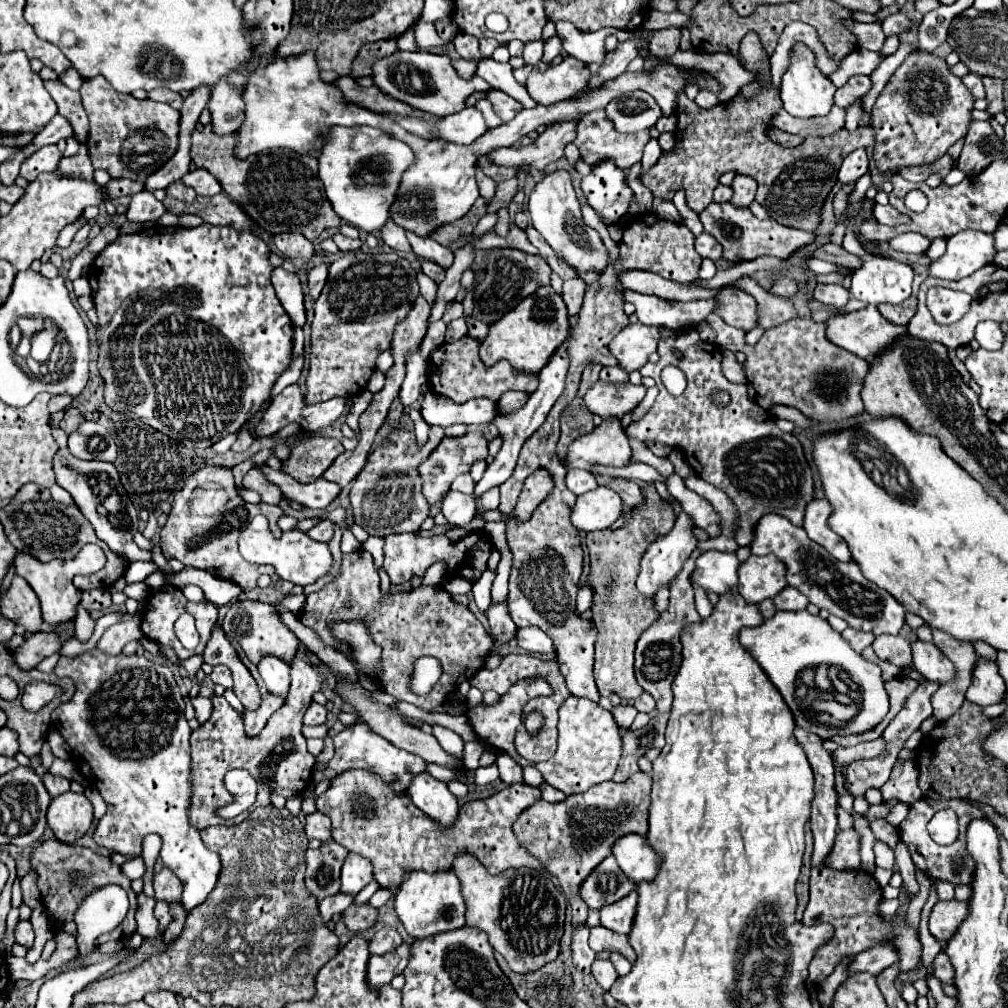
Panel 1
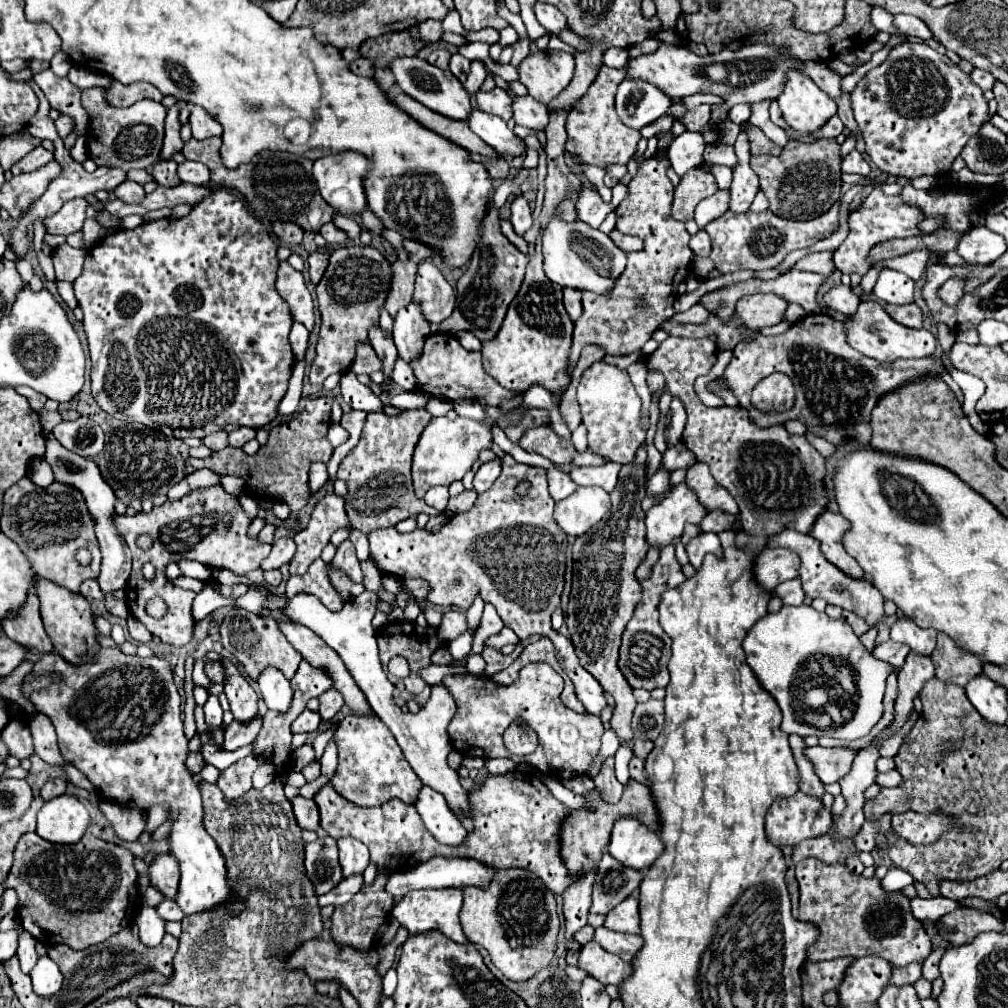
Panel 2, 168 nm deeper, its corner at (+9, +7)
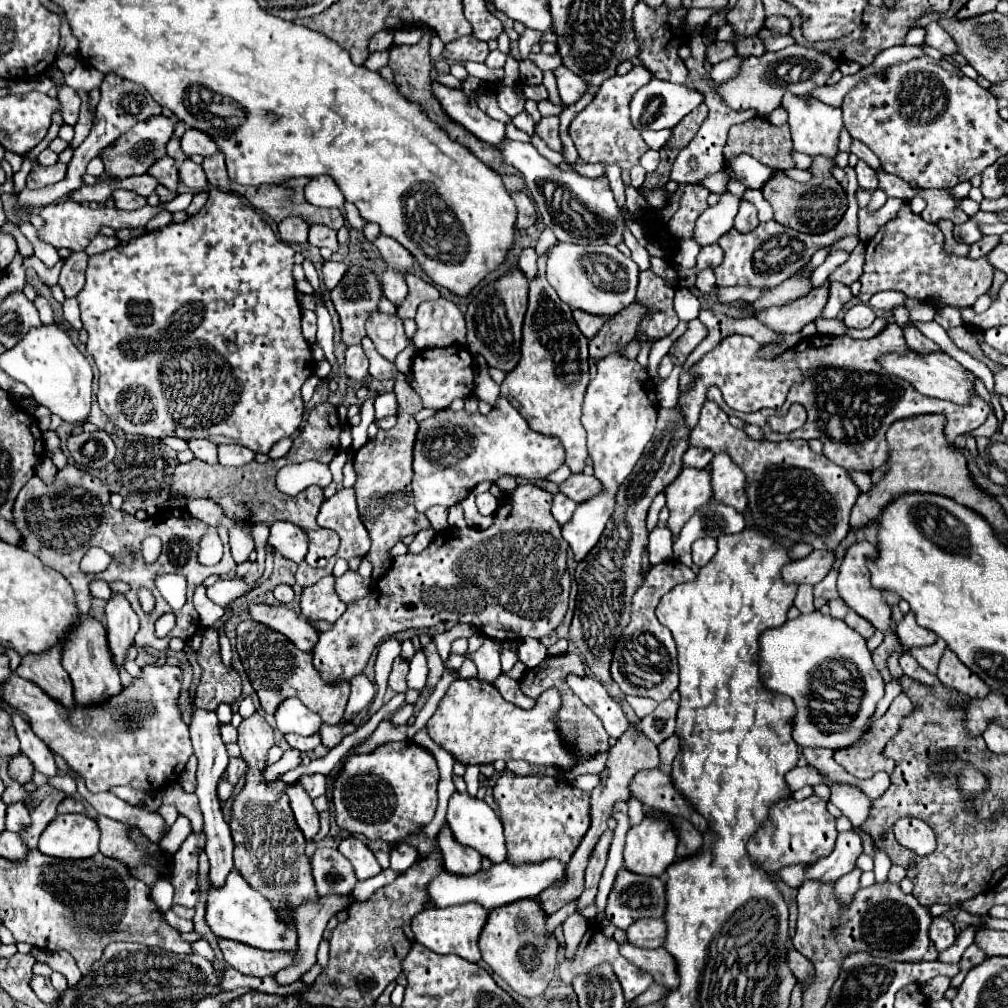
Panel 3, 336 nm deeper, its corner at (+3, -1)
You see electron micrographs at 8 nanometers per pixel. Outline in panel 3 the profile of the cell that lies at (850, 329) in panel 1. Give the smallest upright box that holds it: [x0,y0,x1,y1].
[879,349,975,405]

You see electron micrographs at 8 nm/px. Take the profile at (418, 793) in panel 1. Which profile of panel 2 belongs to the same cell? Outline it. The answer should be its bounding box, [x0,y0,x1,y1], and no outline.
[415,787,467,847]

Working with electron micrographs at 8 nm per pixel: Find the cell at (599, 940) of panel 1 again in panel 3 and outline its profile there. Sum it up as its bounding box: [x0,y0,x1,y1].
[619,943,679,989]

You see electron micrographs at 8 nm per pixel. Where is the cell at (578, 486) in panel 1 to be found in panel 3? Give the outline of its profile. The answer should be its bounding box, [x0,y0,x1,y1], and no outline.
[551,493,575,525]

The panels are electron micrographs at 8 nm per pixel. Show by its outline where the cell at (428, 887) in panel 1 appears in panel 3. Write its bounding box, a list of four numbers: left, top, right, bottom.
[411,903,487,963]

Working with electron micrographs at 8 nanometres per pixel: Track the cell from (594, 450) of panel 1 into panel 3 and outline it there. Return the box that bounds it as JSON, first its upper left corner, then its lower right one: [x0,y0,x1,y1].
[413,397,563,511]

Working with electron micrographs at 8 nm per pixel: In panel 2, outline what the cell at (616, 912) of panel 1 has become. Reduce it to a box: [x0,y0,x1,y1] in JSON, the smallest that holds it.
[605,897,639,935]

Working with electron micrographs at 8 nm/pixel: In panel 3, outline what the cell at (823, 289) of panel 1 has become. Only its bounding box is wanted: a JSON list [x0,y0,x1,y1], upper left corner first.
[843,303,875,329]

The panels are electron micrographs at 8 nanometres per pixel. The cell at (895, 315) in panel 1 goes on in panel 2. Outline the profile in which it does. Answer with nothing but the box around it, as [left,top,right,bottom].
[885,303,923,329]

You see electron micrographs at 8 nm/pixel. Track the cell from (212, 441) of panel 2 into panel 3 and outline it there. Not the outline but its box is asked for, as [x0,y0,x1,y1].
[189,439,217,463]

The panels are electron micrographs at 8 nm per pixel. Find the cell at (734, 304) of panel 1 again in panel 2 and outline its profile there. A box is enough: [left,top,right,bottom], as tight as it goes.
[737,293,787,329]

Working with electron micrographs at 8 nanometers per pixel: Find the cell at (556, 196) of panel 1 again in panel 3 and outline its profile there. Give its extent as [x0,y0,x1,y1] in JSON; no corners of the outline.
[547,245,639,315]

